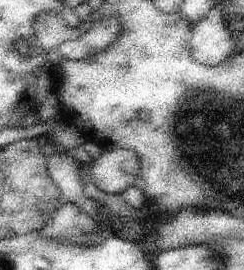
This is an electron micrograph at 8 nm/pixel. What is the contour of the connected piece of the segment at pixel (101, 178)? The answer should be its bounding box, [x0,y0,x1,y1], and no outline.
[91,149,139,195]

